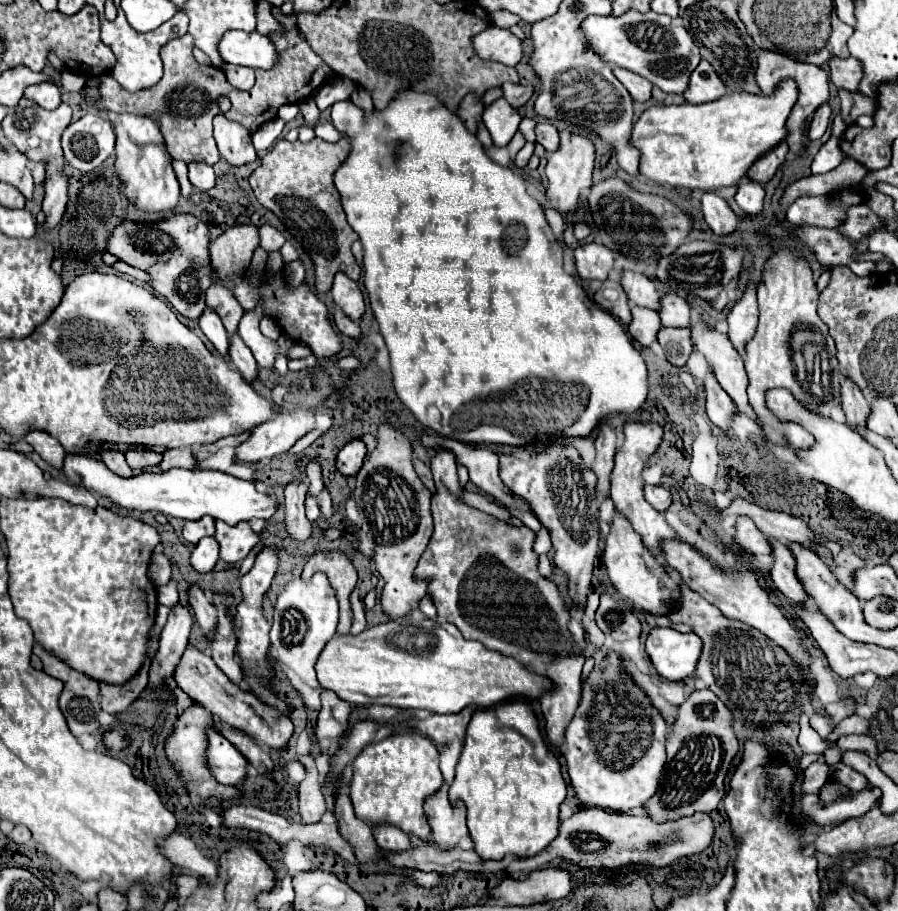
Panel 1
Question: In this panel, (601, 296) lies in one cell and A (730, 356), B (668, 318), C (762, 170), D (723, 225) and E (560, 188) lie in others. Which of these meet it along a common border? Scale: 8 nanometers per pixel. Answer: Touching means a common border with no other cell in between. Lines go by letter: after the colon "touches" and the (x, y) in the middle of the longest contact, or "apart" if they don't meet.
A: apart
B: apart
C: apart
D: apart
E: apart

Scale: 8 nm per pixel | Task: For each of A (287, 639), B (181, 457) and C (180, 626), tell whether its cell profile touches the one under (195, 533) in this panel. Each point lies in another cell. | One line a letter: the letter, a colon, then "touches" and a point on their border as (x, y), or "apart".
A: apart
B: apart
C: apart

